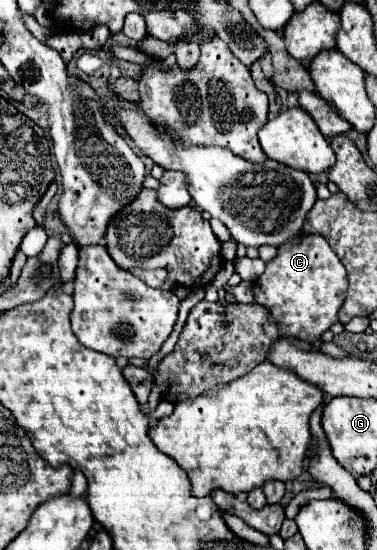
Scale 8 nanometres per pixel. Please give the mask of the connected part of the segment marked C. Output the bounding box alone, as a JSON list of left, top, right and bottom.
[253,232,347,342]

